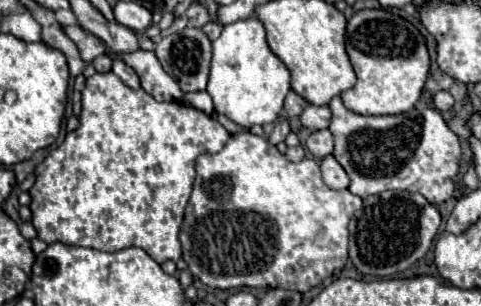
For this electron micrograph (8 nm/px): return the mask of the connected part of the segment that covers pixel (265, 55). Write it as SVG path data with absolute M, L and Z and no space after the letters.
M255 17L223 27L221 35L213 41L213 59L207 83L207 93L211 95L217 113L245 129L249 129L249 125L275 123L289 89L289 69L269 49L265 29Z

